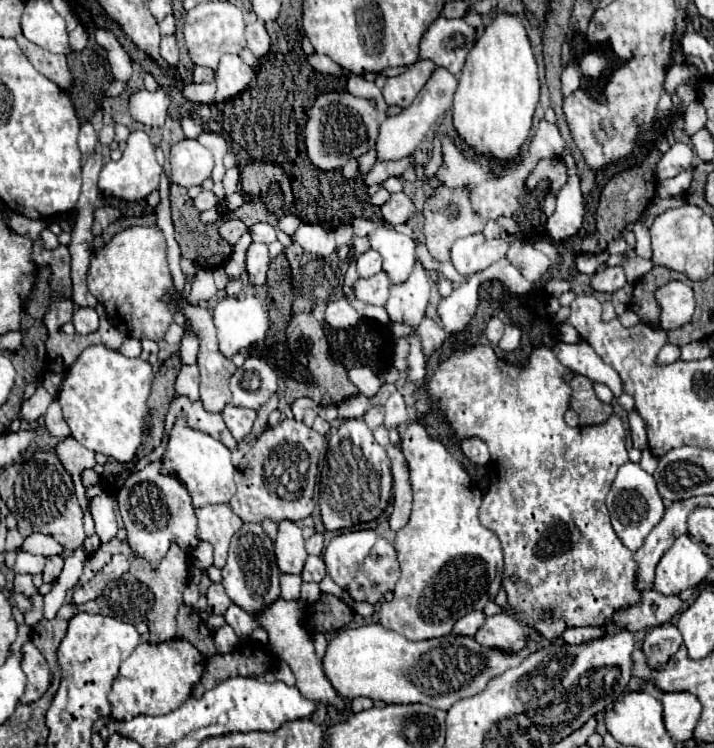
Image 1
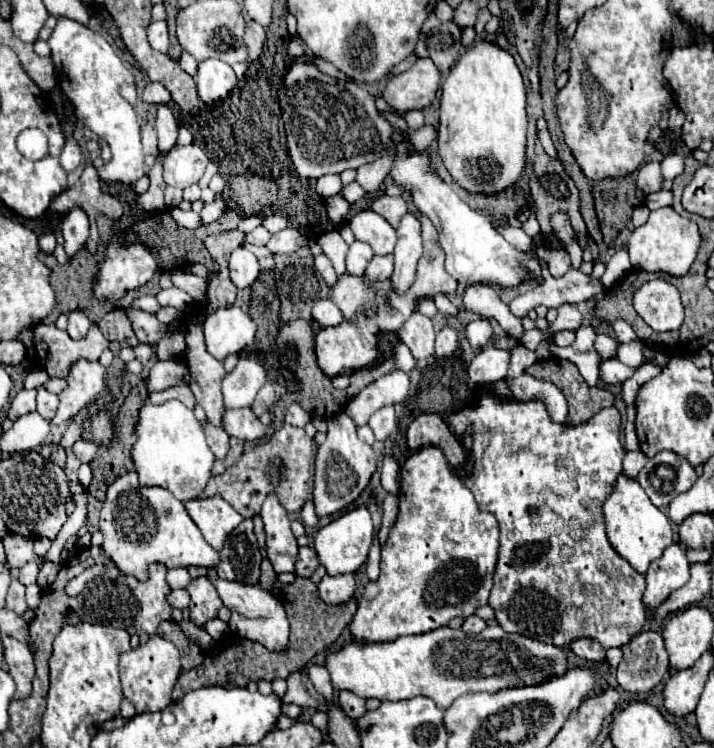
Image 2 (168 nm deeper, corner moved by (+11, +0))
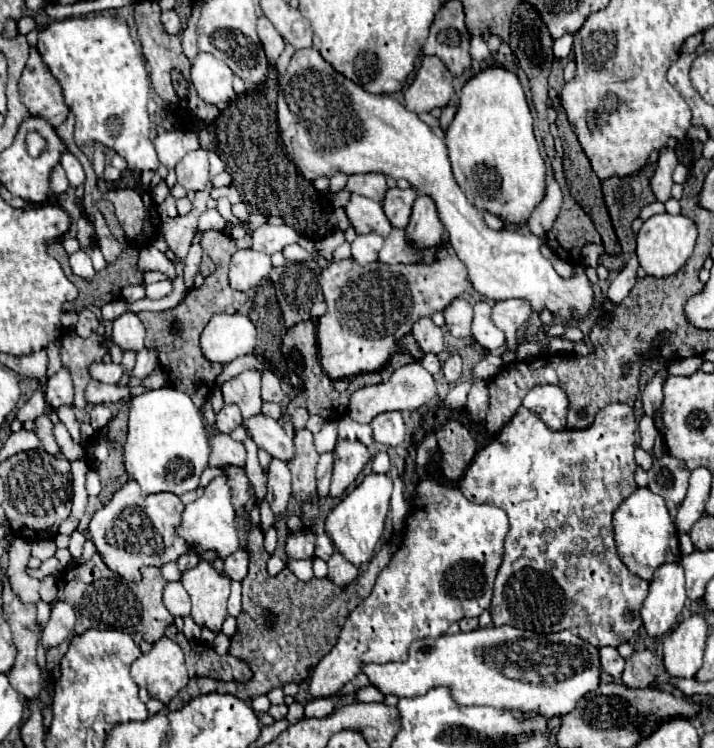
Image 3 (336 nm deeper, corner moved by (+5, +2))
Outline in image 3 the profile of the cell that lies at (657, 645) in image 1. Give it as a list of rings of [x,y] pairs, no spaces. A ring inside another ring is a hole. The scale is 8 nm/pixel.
[[[640,649],[634,651],[628,659],[626,659],[626,667],[622,673],[622,683],[630,689],[644,689],[656,683],[658,677],[658,669],[662,665],[662,659],[658,657],[658,653],[654,649]]]

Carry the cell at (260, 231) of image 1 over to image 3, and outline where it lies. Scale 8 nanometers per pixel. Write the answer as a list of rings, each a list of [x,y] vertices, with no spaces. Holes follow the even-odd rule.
[[[264,223],[258,229],[254,229],[254,233],[252,233],[252,249],[272,255],[276,251],[282,251],[284,245],[288,245],[288,243],[297,243],[298,239],[300,239],[300,235],[288,225]]]

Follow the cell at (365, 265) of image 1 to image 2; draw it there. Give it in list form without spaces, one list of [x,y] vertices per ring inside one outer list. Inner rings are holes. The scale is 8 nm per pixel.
[[[354,241],[350,245],[350,251],[346,255],[346,265],[348,265],[348,273],[352,275],[364,275],[370,259],[372,259],[372,247],[368,243],[362,241]]]

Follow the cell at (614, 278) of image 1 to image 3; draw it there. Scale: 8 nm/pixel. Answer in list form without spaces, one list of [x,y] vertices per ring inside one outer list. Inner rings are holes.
[[[524,299],[498,301],[492,307],[492,321],[508,335],[508,349],[516,349],[518,347],[516,331],[524,323],[528,323],[530,315],[532,315],[532,307]]]

